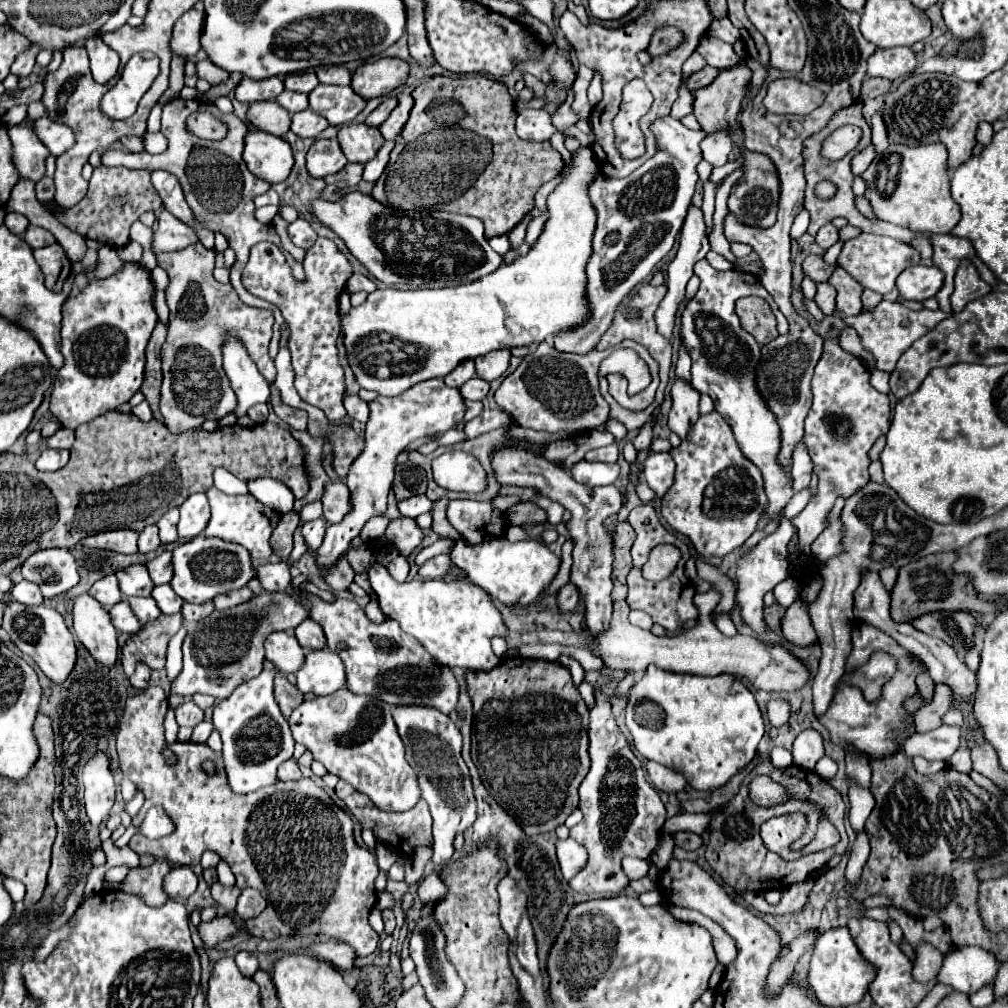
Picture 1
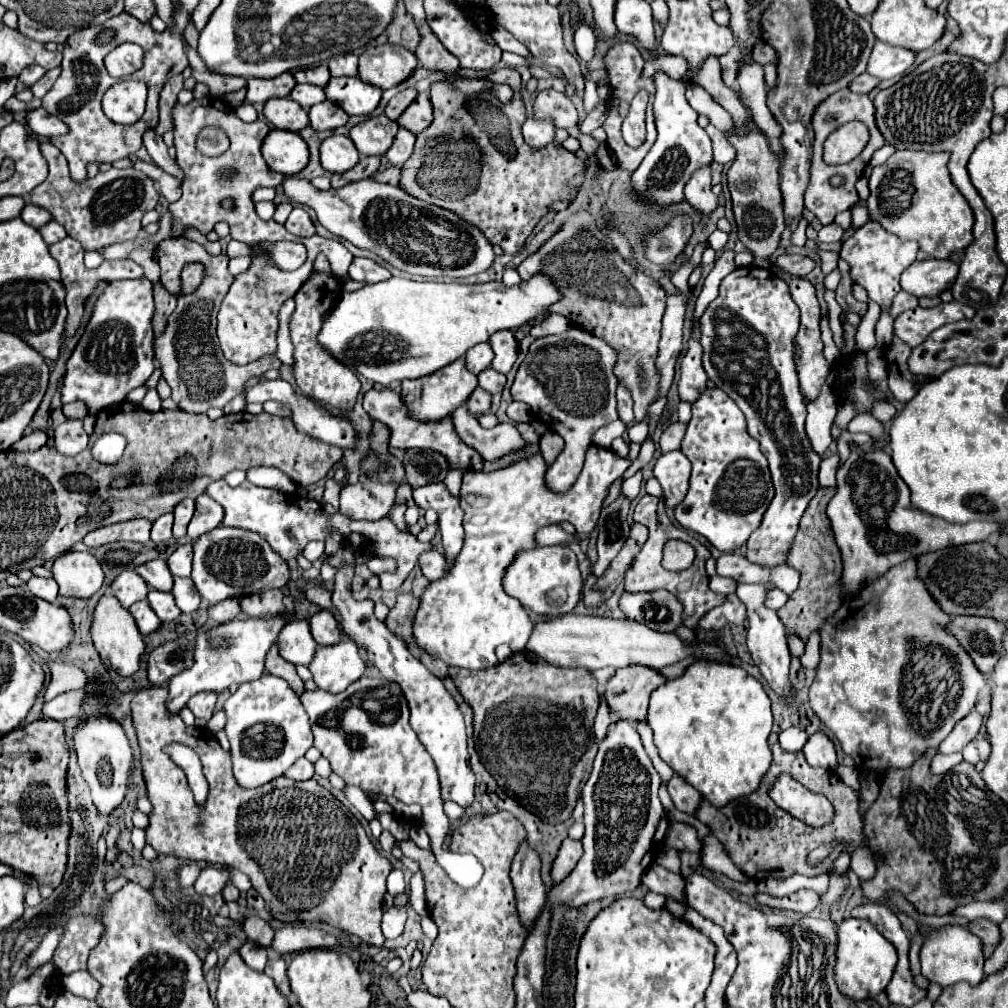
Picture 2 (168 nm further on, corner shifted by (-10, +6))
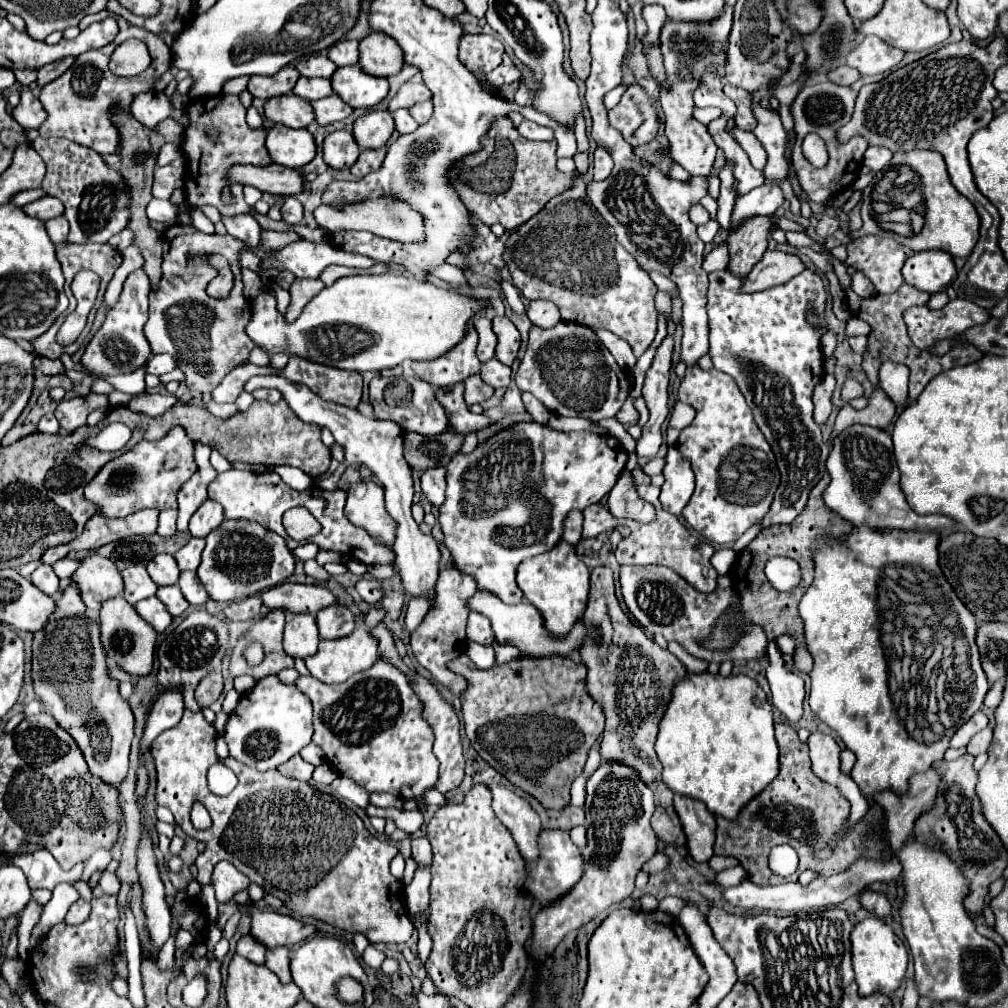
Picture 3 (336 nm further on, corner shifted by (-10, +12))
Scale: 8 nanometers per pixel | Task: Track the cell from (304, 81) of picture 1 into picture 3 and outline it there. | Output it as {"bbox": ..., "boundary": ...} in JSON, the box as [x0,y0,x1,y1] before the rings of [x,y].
{"bbox":[296,53,336,77],"boundary":[[[316,53],[312,57],[302,57],[296,63],[296,69],[300,75],[306,77],[332,77],[336,71],[336,65],[326,57],[326,53]]]}

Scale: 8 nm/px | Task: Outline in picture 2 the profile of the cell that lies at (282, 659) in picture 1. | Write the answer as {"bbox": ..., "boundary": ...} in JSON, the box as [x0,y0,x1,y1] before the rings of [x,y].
{"bbox":[278,619,316,665],"boundary":[[[294,619],[286,623],[278,635],[280,655],[292,665],[310,665],[316,649],[306,619]]]}

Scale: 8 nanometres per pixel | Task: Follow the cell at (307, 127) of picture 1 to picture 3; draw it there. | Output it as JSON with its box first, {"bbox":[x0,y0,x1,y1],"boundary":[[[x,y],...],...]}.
{"bbox":[312,93,354,125],"boundary":[[[332,93],[326,99],[312,101],[312,107],[314,107],[314,115],[316,115],[316,123],[318,125],[330,125],[334,121],[342,121],[342,119],[346,119],[354,111],[336,93]]]}

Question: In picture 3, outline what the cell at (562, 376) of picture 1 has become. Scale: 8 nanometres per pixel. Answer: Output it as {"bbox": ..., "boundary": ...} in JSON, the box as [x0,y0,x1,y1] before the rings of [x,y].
{"bbox":[516,321,630,421],"boundary":[[[560,321],[552,329],[530,329],[530,341],[516,373],[516,385],[520,391],[530,391],[554,415],[592,421],[614,417],[630,391],[628,377],[620,371],[596,333],[588,327],[566,321]]]}

